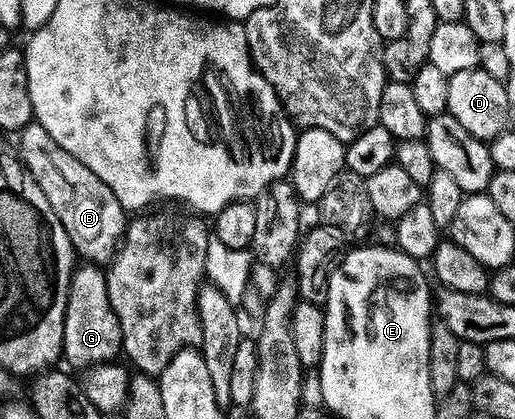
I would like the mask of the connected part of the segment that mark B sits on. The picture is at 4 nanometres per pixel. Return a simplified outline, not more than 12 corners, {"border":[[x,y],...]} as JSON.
{"border":[[38,123],[18,155],[73,248],[107,265],[124,239],[114,190]]}

